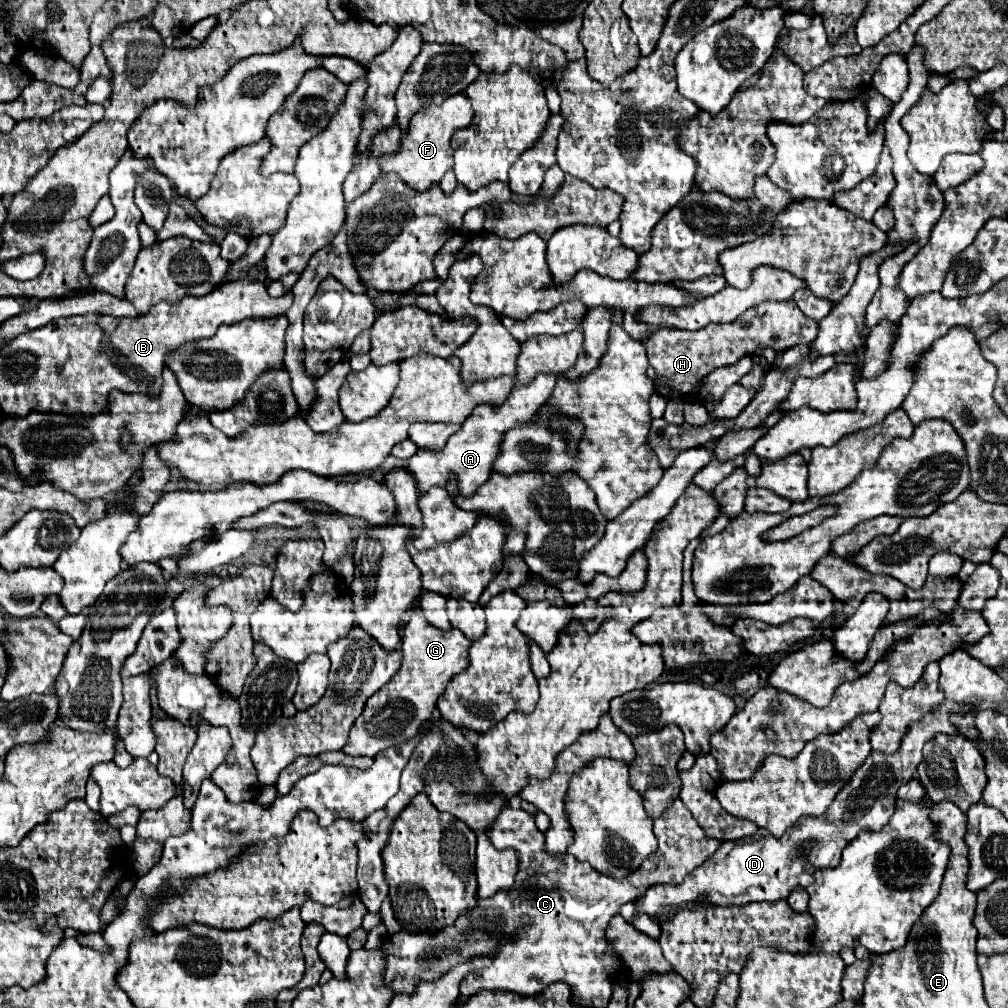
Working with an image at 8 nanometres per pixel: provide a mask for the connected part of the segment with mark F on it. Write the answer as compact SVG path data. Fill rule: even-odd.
M461 94L449 96L441 106L425 106L417 112L417 116L411 118L409 132L403 134L401 150L393 156L385 156L381 160L381 170L385 172L397 172L403 182L417 190L431 188L433 184L439 184L443 174L453 168L453 150L451 150L451 136L461 130L469 128L473 122L473 110L469 104L469 98Z

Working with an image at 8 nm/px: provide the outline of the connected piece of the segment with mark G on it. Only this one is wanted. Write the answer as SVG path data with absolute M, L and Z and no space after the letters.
M415 612L403 628L403 660L397 676L367 700L363 714L351 728L343 752L353 756L375 756L389 746L415 738L419 728L429 720L429 716L433 716L435 702L447 688L449 680L469 666L469 646L471 640L461 630L433 628L425 622L421 612Z

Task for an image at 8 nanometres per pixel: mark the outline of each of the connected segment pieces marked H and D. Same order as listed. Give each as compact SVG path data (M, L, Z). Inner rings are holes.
M793 300L785 302L761 302L757 308L749 308L735 322L707 324L697 332L681 332L675 328L661 328L657 334L645 340L649 364L655 368L655 390L663 396L689 394L695 384L719 366L735 364L741 356L753 354L761 346L773 348L777 354L785 350L809 344L817 336L817 322L807 318Z
M941 704L929 712L923 720L909 724L901 748L895 754L873 752L865 764L851 776L851 780L835 796L827 812L819 818L801 818L785 836L777 838L765 828L759 828L753 836L739 840L727 840L705 864L695 868L681 884L655 884L637 902L637 912L655 916L665 906L697 908L699 904L717 906L745 906L751 902L777 902L789 896L797 886L807 888L813 874L821 868L833 868L841 860L843 848L865 828L881 830L895 812L897 788L917 776L917 764L921 762L921 748L935 734L953 734L957 728L949 722L949 712L965 712L959 704ZM699 896L705 896L701 902Z

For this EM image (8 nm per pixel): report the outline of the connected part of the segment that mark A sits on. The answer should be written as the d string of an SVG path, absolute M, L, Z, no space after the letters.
M543 374L537 376L529 384L517 384L503 404L499 404L499 406L479 404L479 408L473 410L473 414L465 420L465 424L459 428L459 432L447 440L445 448L441 448L437 452L417 450L415 456L409 458L409 464L405 468L417 484L417 492L423 496L431 486L445 488L449 484L449 480L455 480L459 496L461 498L471 496L483 482L489 480L491 466L499 454L501 436L509 428L517 426L519 422L533 420L533 416L537 416L537 410L549 400L553 386L555 386L555 376L543 376Z

